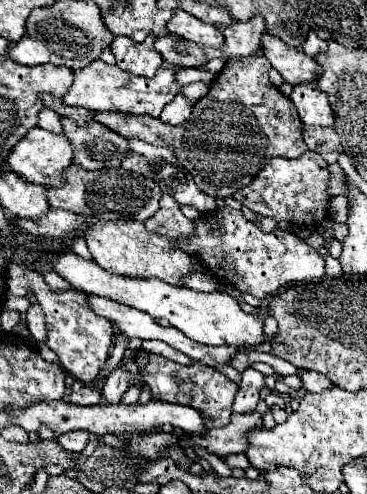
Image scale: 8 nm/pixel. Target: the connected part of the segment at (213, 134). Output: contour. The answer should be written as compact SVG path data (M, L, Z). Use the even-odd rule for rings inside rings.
M264 56L238 58L214 80L208 96L202 98L190 116L190 128L168 126L158 118L130 116L122 112L96 112L94 120L112 128L124 138L136 138L152 146L166 146L176 152L178 162L192 174L198 188L212 198L228 198L276 156L298 158L308 148L302 138L302 120L286 98L270 80L270 62Z

